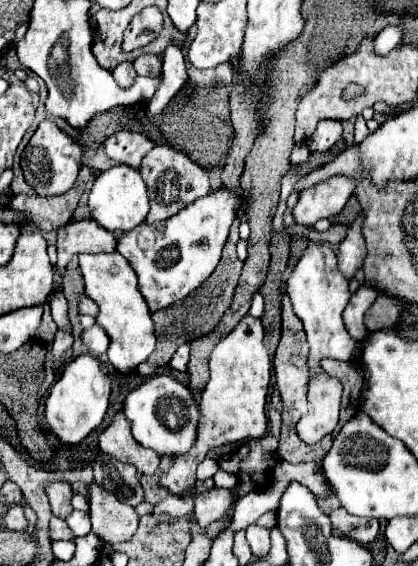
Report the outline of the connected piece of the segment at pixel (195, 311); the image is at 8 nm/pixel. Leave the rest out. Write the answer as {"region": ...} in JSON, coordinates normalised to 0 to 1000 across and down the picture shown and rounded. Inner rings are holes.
{"region":[[[562,389],[562,399],[553,403],[548,424],[538,428],[533,452],[529,452],[524,470],[514,473],[514,484],[505,484],[505,491],[495,491],[495,498],[486,498],[486,505],[476,512],[467,512],[462,519],[438,527],[438,534],[419,534],[419,541],[404,541],[395,548],[380,548],[366,555],[376,615],[342,643],[328,647],[328,657],[337,664],[361,664],[376,650],[400,647],[428,608],[457,604],[457,601],[467,601],[467,597],[476,597],[476,594],[486,594],[514,580],[514,572],[524,569],[524,562],[533,558],[533,551],[548,544],[548,537],[557,530],[557,512],[562,512],[567,491],[577,484],[581,463],[567,456],[567,445],[562,445],[567,424],[572,424],[572,389]]]}

